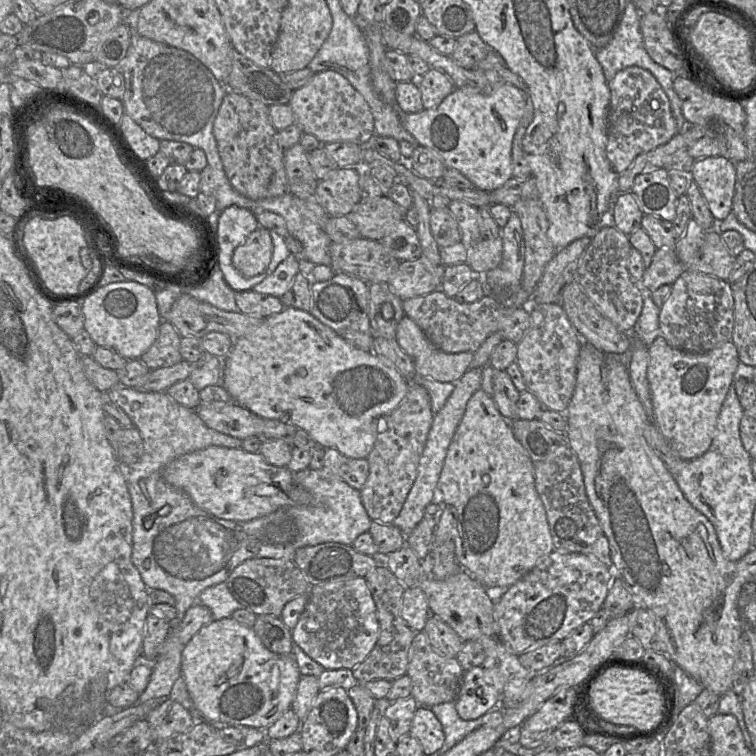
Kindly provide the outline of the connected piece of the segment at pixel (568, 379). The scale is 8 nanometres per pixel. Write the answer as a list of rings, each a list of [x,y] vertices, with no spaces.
[[[557,303],[534,305],[530,311],[531,323],[517,344],[517,358],[527,391],[530,391],[544,409],[563,413],[574,393],[577,361],[583,339],[570,322],[564,309]]]

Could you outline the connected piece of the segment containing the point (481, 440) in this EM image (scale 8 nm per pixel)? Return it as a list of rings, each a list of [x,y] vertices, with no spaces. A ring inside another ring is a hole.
[[[482,389],[469,399],[465,413],[448,447],[432,502],[441,506],[427,556],[421,560],[424,575],[434,566],[434,548],[453,541],[460,567],[471,574],[496,602],[501,593],[515,584],[538,562],[555,550],[547,517],[534,479],[534,463],[515,438],[511,423],[499,412],[492,397]]]

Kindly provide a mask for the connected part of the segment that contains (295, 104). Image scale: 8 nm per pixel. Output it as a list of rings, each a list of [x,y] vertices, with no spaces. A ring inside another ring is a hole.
[[[336,71],[315,73],[306,85],[293,91],[289,106],[295,123],[303,132],[316,136],[323,144],[350,141],[363,145],[376,134],[374,117],[368,103],[349,80]]]

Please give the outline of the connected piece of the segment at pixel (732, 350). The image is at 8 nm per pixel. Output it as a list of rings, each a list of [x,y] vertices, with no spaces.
[[[658,336],[647,350],[654,423],[669,443],[671,454],[683,460],[694,460],[709,449],[714,438],[722,404],[740,363],[737,349],[729,341],[704,354],[691,354],[673,348]]]

